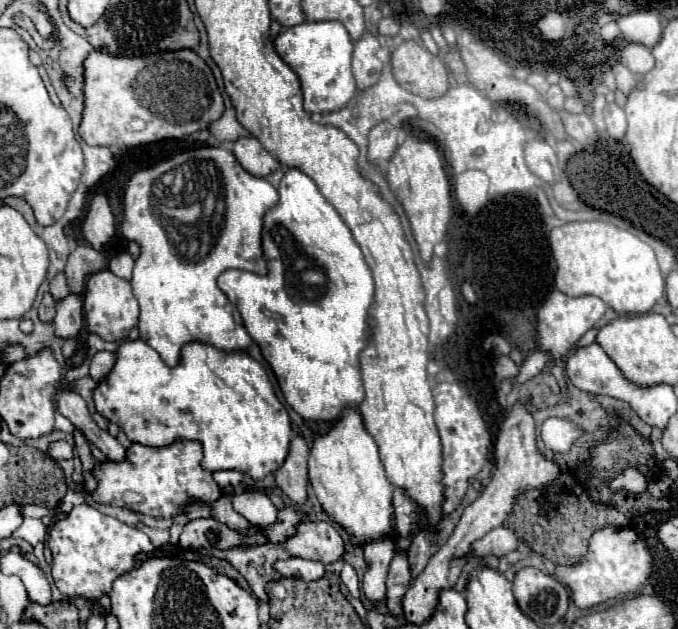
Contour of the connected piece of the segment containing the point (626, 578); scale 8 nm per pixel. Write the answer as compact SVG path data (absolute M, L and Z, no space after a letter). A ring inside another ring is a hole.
M606 526L590 538L588 554L576 566L558 566L556 576L572 590L572 600L578 608L592 608L610 598L640 592L648 584L652 572L652 554L644 540L628 528Z

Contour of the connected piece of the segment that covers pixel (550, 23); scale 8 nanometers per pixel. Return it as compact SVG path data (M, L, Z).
M548 12L544 18L540 18L538 28L546 40L562 40L564 36L564 16L560 12Z

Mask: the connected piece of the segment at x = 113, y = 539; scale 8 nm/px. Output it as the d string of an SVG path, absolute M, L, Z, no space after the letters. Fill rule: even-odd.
M90 504L74 506L66 518L58 520L48 532L48 546L54 558L52 578L58 590L66 598L82 596L90 600L108 594L116 578L140 566L140 554L150 554L154 550L154 544L142 530L106 516Z

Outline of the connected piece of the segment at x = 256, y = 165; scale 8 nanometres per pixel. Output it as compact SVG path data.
M254 136L238 138L234 142L234 150L232 152L234 152L236 160L240 162L240 166L246 172L250 172L252 176L266 178L276 168L280 168L280 162Z

